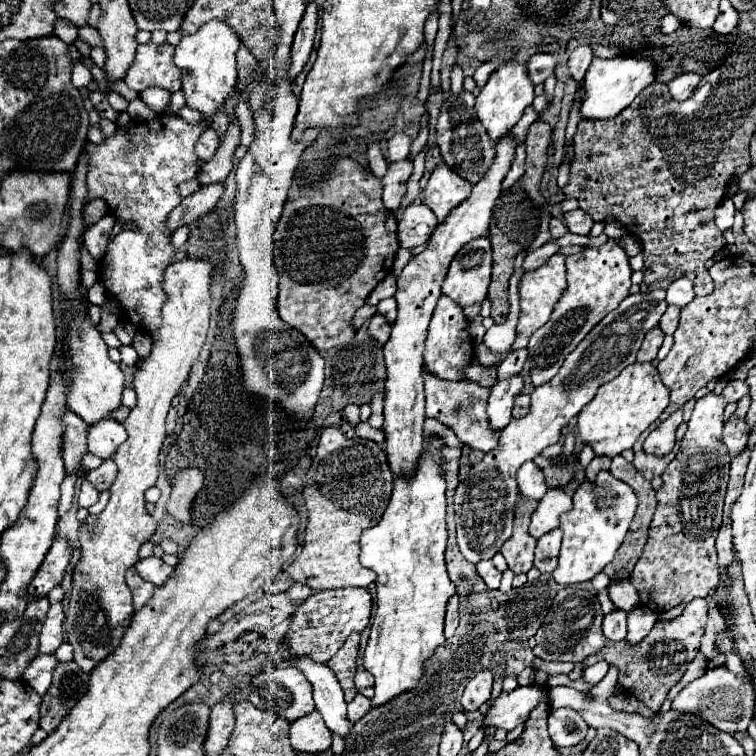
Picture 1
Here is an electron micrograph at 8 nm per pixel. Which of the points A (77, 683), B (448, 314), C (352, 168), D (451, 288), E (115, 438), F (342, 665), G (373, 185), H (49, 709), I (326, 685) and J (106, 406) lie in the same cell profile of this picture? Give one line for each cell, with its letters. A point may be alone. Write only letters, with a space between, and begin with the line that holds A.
A H
B
C G
D
E
F
I
J

